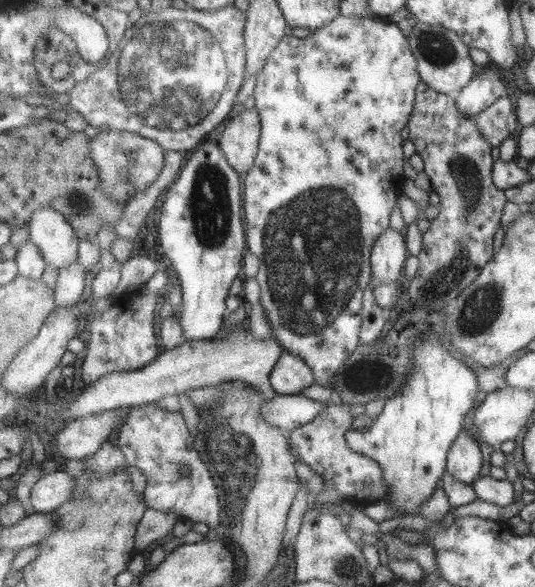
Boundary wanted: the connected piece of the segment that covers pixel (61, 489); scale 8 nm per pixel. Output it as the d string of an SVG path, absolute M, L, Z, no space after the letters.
M64 469L41 475L30 493L34 511L47 514L56 511L76 496L76 482L77 479Z

